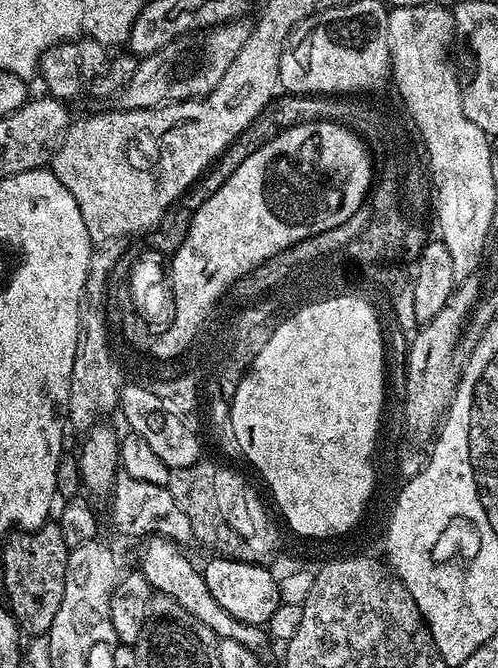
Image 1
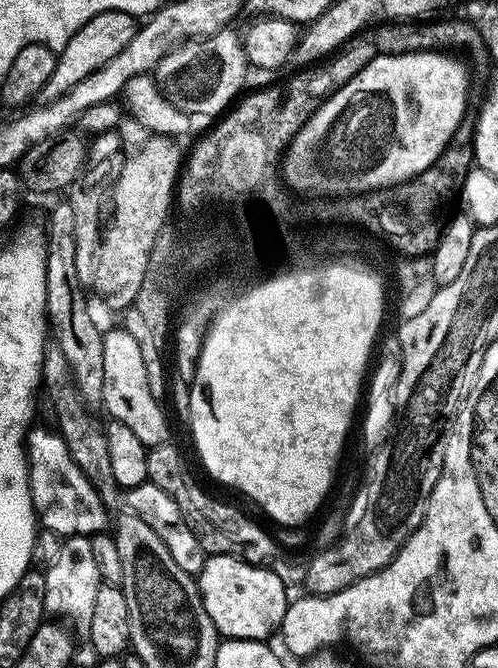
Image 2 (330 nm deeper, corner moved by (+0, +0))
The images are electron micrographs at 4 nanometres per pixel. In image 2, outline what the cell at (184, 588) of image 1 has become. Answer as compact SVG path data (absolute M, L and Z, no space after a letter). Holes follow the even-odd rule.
M33 425L25 436L25 452L28 458L28 484L31 486L32 504L36 507L39 523L47 531L55 532L61 538L91 538L109 527L109 509L96 487L74 462L61 434L51 427Z

